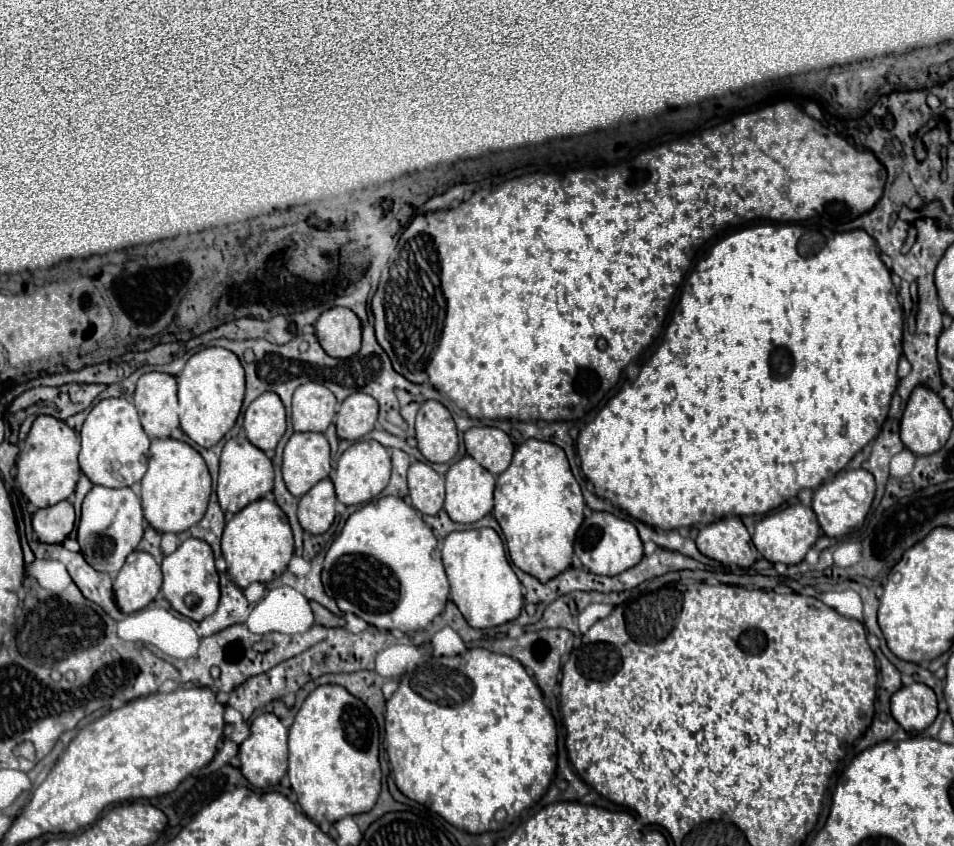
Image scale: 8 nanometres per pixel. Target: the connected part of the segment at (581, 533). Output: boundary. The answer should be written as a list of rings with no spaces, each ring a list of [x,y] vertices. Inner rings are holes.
[[[589,512],[577,530],[575,536],[575,554],[581,564],[599,576],[621,574],[621,570],[629,570],[643,558],[643,542],[633,522],[613,516],[611,512]]]

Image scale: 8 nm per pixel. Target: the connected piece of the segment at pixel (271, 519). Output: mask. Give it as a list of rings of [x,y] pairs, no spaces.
[[[267,498],[251,502],[227,522],[221,537],[221,551],[227,560],[229,578],[243,590],[253,582],[267,584],[281,576],[293,556],[293,534],[285,512]]]

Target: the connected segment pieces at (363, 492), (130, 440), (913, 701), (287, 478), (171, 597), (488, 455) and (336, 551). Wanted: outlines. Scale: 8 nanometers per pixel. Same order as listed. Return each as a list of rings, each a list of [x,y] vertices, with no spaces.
[[[375,440],[355,442],[341,454],[341,458],[337,462],[337,468],[335,468],[333,484],[335,484],[337,500],[347,504],[347,506],[369,502],[373,498],[377,498],[379,492],[389,484],[389,476],[391,476],[389,450]]]
[[[105,398],[93,406],[81,428],[81,472],[93,482],[107,488],[123,488],[139,482],[147,470],[149,438],[141,428],[137,408],[127,398]]]
[[[921,682],[903,686],[891,696],[891,714],[907,732],[921,732],[937,718],[935,692]]]
[[[295,432],[283,452],[283,480],[293,496],[303,496],[331,472],[329,442],[319,432]]]
[[[187,538],[173,554],[165,556],[163,568],[163,592],[169,604],[183,616],[199,622],[211,616],[219,604],[219,576],[213,564],[213,550],[199,538]]]
[[[479,426],[465,432],[465,448],[469,456],[473,456],[483,468],[491,474],[501,474],[511,458],[513,458],[513,444],[509,436],[491,426]]]
[[[385,496],[355,510],[341,534],[331,544],[323,564],[323,586],[341,612],[351,612],[379,630],[425,630],[429,622],[439,616],[449,596],[449,582],[441,564],[441,550],[433,530],[423,522],[421,514],[403,498]]]

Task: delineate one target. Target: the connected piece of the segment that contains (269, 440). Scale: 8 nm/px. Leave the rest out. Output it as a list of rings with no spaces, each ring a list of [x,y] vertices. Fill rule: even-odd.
[[[261,394],[243,414],[243,430],[251,444],[263,452],[275,450],[286,431],[286,410],[277,394]]]

